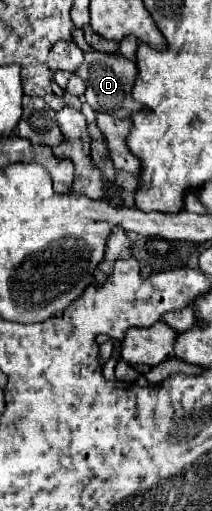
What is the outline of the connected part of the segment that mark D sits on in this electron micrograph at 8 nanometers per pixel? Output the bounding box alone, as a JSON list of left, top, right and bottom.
[77,52,145,120]

